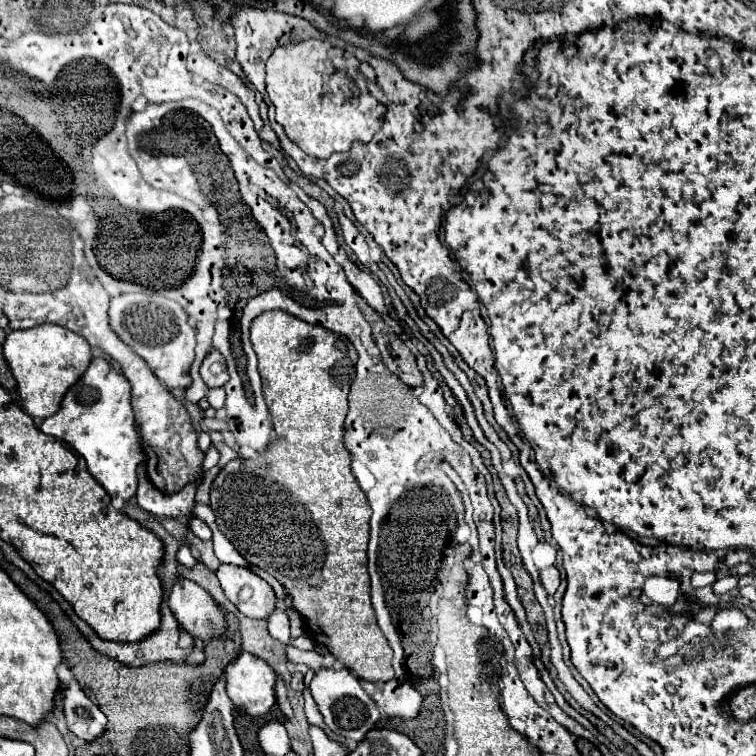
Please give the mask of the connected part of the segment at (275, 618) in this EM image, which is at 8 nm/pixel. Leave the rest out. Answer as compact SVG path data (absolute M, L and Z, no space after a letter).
M274 611L274 613L268 617L268 633L270 633L276 641L288 645L288 643L290 643L290 621L288 621L288 615L282 613L282 611Z

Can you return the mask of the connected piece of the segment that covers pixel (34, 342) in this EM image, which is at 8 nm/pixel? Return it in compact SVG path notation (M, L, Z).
M44 323L26 331L12 331L4 341L4 357L18 383L16 393L22 399L26 413L46 419L60 409L64 393L84 375L84 369L88 369L92 349L84 337L70 329Z

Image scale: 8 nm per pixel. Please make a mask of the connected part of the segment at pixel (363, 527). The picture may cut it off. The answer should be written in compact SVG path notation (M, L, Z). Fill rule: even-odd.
M266 311L260 317L256 317L252 321L252 329L250 329L250 339L254 345L254 351L258 355L258 369L262 375L262 387L264 387L264 401L270 409L272 421L274 421L274 429L276 429L276 441L270 443L270 447L262 453L262 465L256 467L256 459L254 461L242 461L236 459L230 467L230 471L220 471L218 477L212 483L212 491L210 491L210 507L216 515L216 525L218 529L224 533L224 537L234 545L234 549L252 565L268 571L272 577L278 579L278 583L286 589L286 593L292 599L294 609L302 615L304 619L304 627L306 627L306 635L318 643L324 645L346 669L350 669L352 673L356 673L360 679L364 681L390 681L394 677L394 669L392 669L392 649L386 641L386 637L380 633L380 627L376 623L376 615L370 603L370 577L366 571L366 547L368 547L368 531L370 531L370 515L372 509L368 505L368 499L364 495L364 491L360 489L356 477L352 475L350 469L350 453L342 443L342 435L344 435L344 419L348 413L348 391L350 385L354 381L354 367L356 367L356 359L358 353L354 349L354 345L346 339L342 339L340 335L324 329L324 327L312 327L308 323L296 321L294 315L284 313L284 311Z

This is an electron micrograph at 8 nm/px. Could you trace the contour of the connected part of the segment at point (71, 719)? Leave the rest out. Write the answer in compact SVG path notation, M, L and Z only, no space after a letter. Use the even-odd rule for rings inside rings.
M72 681L68 687L60 687L64 701L64 717L68 731L84 741L100 737L106 729L106 715L84 695L80 685Z

